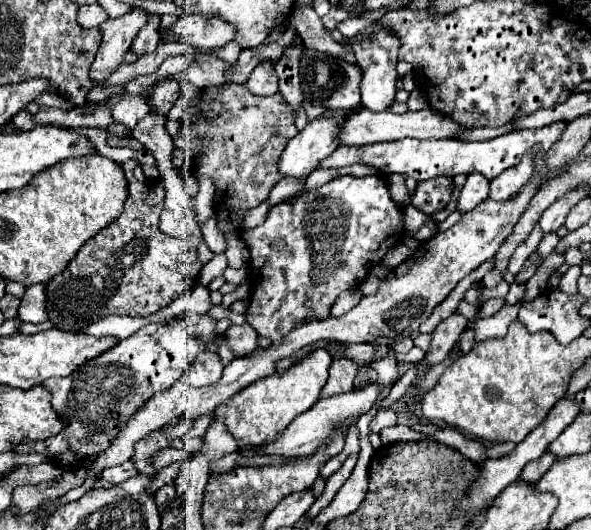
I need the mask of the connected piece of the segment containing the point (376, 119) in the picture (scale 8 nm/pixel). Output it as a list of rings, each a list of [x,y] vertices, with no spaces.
[[[426,107],[420,111],[406,111],[402,115],[396,115],[392,111],[372,113],[368,109],[362,109],[360,113],[356,113],[354,117],[346,119],[340,125],[340,129],[336,133],[336,141],[338,141],[338,147],[366,147],[366,145],[398,141],[398,139],[406,139],[406,137],[442,139],[442,137],[452,137],[452,133],[456,133],[458,129],[460,129],[458,123],[454,123],[450,117],[444,117],[442,113],[436,113],[436,109],[432,109],[432,107]]]

